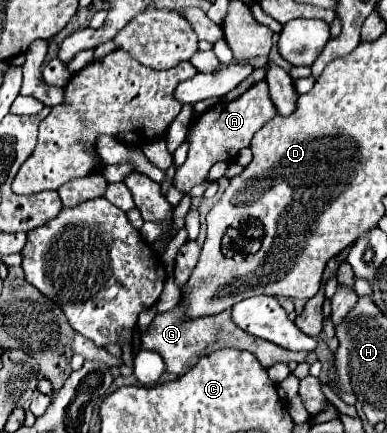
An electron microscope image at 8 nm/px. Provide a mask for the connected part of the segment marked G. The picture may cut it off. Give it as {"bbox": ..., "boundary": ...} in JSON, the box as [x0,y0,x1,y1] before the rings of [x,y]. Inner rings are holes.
{"bbox":[140,305,308,375],"boundary":[[[176,305],[174,309],[166,311],[166,313],[158,313],[154,317],[154,321],[150,323],[150,327],[146,331],[142,331],[140,339],[142,339],[142,343],[140,343],[142,349],[158,351],[164,357],[166,371],[172,373],[172,375],[184,375],[188,369],[192,369],[198,363],[198,359],[202,355],[210,355],[210,353],[214,353],[218,349],[224,349],[224,347],[234,347],[234,349],[244,349],[244,351],[254,353],[264,369],[272,367],[278,361],[302,363],[306,359],[306,355],[308,355],[308,353],[302,353],[302,351],[292,353],[288,349],[282,349],[282,347],[272,345],[272,343],[268,343],[264,339],[258,339],[258,337],[252,337],[250,333],[240,331],[238,325],[232,321],[230,309],[220,313],[220,315],[190,319],[190,317],[186,317],[186,309],[182,305]]]}

